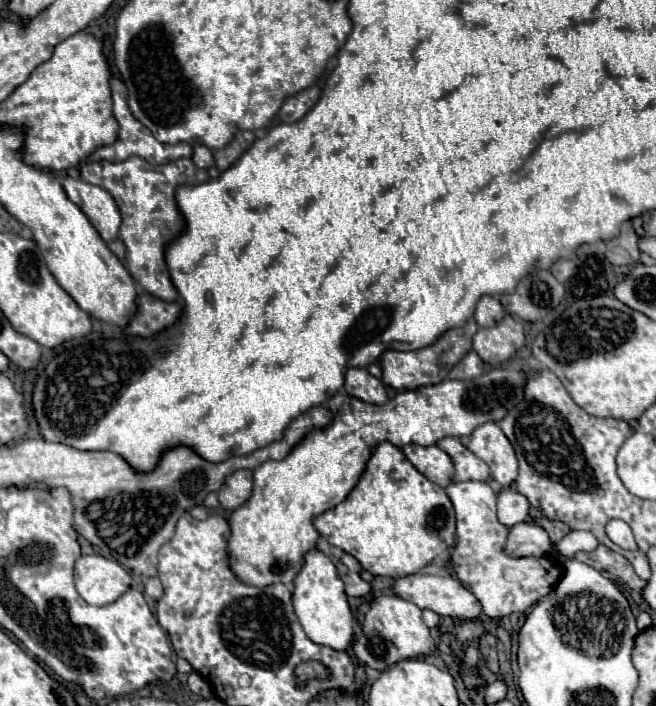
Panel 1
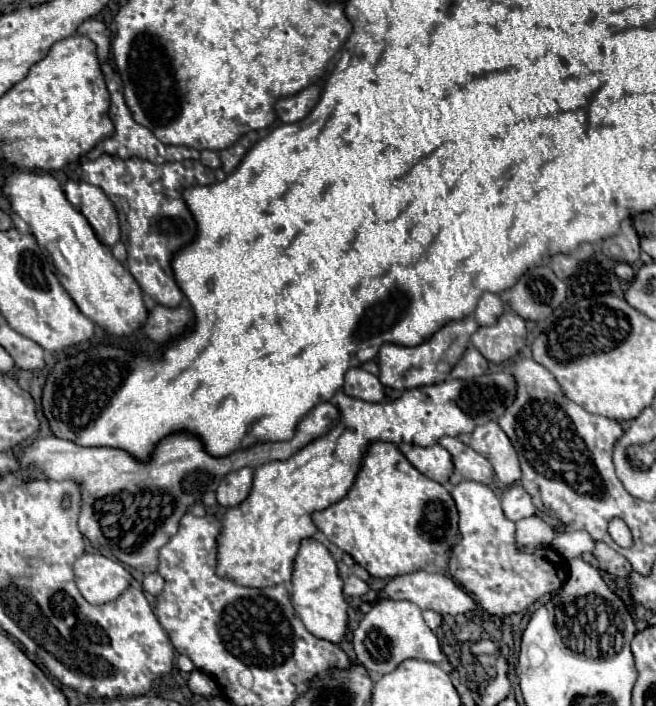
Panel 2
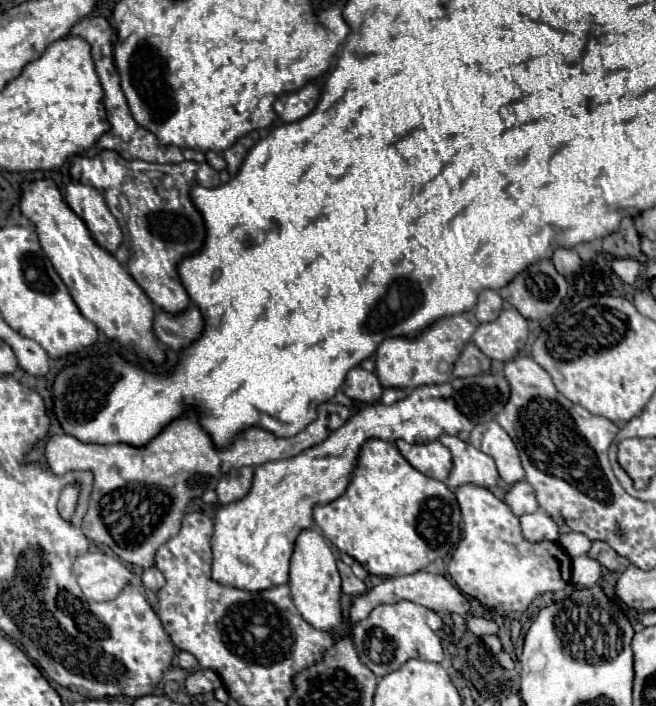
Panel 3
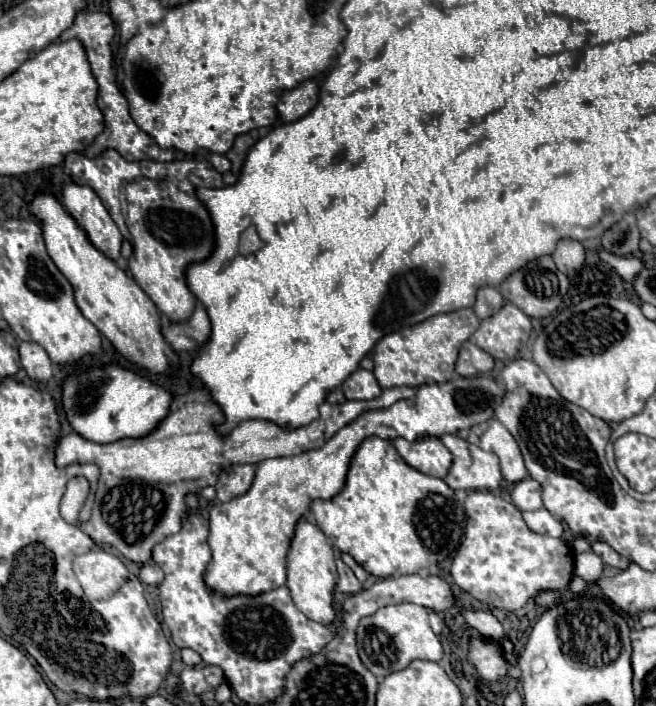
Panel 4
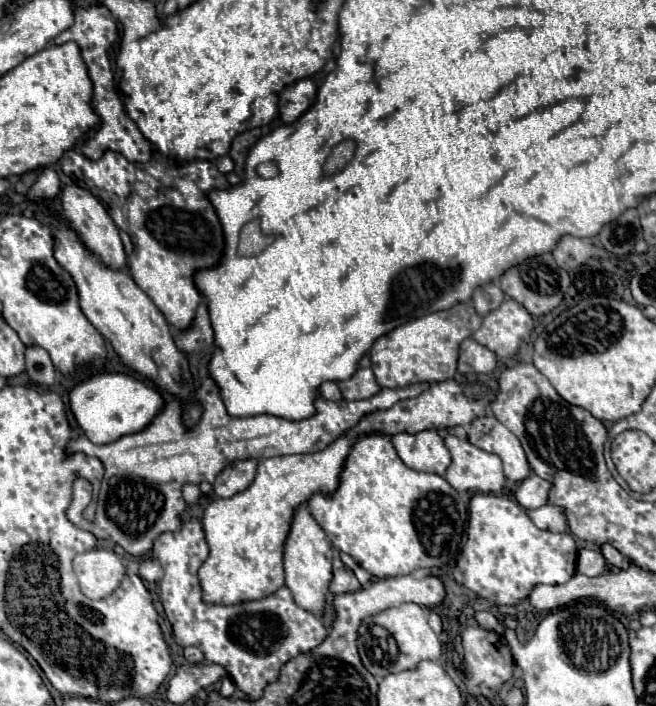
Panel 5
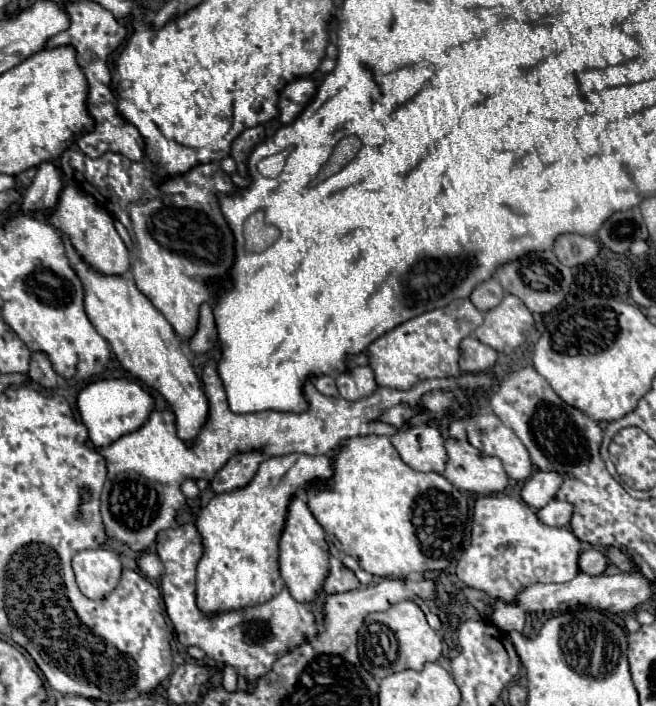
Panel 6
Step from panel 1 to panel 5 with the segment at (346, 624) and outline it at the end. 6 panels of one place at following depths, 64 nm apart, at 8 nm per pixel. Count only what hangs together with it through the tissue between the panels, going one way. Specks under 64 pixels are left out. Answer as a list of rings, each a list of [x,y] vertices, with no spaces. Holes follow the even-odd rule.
[[[304,504],[296,508],[292,528],[284,542],[284,574],[286,574],[286,586],[290,588],[294,602],[308,612],[320,614],[332,578],[332,546],[326,540],[324,530],[318,526],[318,522],[312,518],[312,514]]]

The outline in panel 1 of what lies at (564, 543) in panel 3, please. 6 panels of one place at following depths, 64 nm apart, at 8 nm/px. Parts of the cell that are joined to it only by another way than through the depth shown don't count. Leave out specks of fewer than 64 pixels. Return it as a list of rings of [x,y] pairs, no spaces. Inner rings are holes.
[[[570,532],[552,546],[552,552],[564,560],[574,558],[576,552],[592,552],[598,540],[590,532]]]

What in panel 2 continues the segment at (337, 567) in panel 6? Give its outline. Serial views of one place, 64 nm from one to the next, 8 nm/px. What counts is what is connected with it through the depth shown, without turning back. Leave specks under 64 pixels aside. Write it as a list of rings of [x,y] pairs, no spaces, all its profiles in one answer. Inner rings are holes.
[[[338,562],[338,572],[344,580],[344,594],[346,596],[364,596],[368,592],[368,584],[362,582],[358,576],[354,576],[352,570],[344,562]]]

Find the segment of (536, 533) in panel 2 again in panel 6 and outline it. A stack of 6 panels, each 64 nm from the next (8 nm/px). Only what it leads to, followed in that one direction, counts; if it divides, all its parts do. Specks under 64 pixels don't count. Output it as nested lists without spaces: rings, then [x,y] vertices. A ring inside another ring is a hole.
[[[550,500],[544,508],[538,510],[538,518],[548,524],[548,526],[568,526],[570,518],[572,518],[574,506],[570,506],[570,502],[562,502],[562,500]]]

